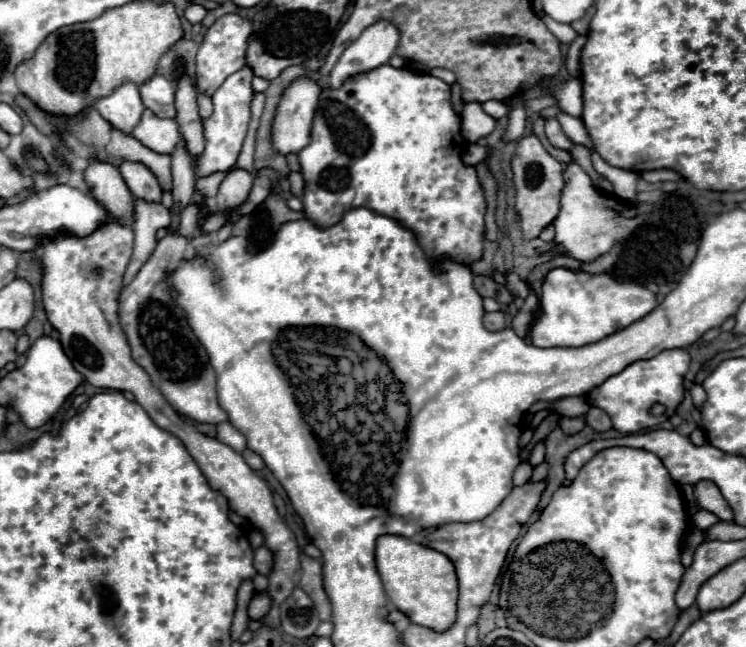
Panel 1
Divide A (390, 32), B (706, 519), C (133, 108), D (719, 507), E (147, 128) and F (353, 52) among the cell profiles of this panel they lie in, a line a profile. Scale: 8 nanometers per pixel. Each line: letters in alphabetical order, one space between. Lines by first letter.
A F
B
C
D
E

